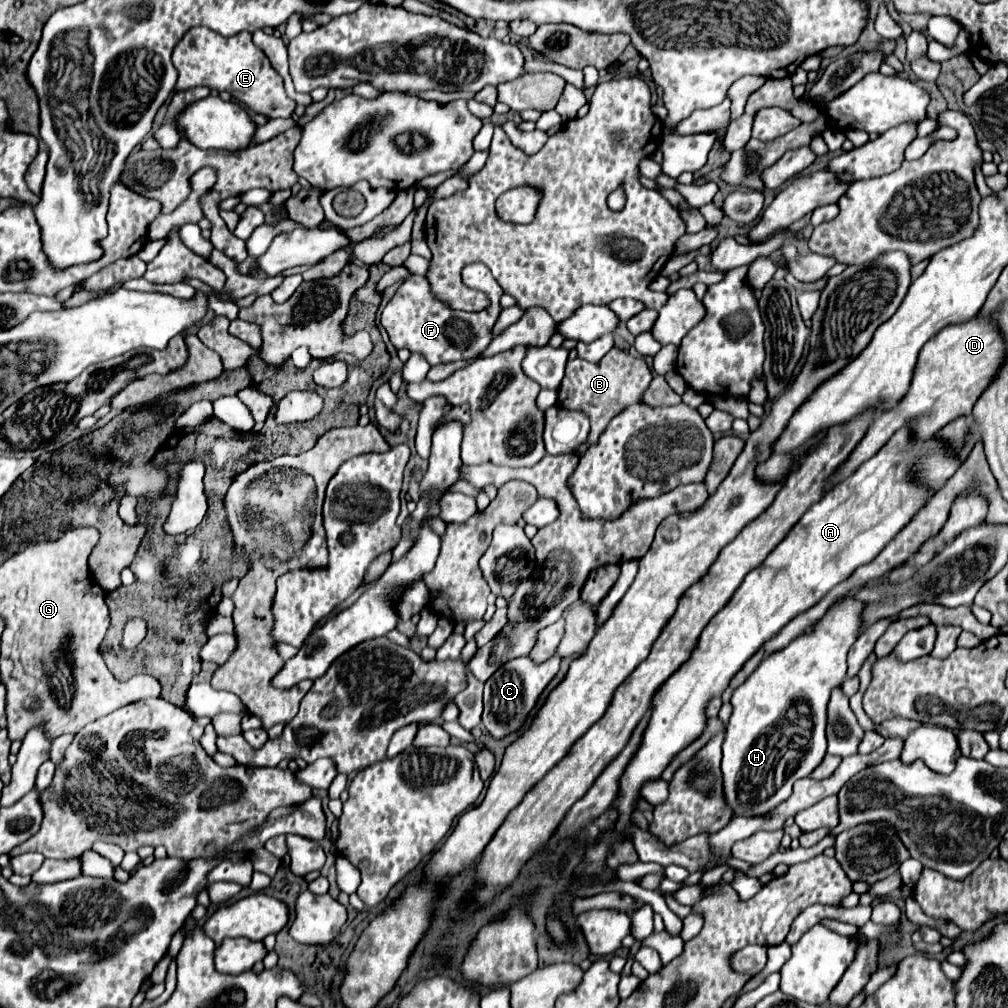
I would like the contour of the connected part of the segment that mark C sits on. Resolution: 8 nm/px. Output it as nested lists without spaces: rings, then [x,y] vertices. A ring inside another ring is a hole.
[[[523,656],[519,660],[511,660],[511,664],[503,664],[503,668],[499,668],[495,672],[495,676],[491,676],[491,680],[485,682],[485,694],[483,694],[483,724],[487,728],[487,732],[495,738],[501,740],[511,732],[517,732],[529,712],[533,710],[533,706],[537,704],[541,692],[545,690],[545,686],[557,676],[559,672],[559,658],[553,656],[551,660],[543,662],[543,664],[531,664],[531,658]]]

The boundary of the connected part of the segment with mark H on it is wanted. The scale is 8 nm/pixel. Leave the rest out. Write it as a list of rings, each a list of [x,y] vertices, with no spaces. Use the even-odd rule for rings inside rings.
[[[851,596],[831,608],[813,632],[801,634],[787,648],[767,656],[733,692],[731,718],[723,742],[723,786],[737,816],[761,816],[785,802],[797,780],[809,776],[823,760],[827,740],[827,696],[847,672],[847,652],[861,628],[863,604]]]

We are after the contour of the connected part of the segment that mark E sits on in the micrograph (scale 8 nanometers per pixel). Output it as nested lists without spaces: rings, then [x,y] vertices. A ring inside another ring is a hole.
[[[191,28],[183,40],[173,50],[173,64],[179,70],[179,80],[175,90],[187,90],[195,86],[219,88],[219,92],[229,92],[233,100],[241,102],[245,108],[275,118],[291,118],[295,112],[295,102],[285,96],[284,81],[271,66],[269,58],[259,50],[249,32],[239,32],[235,36],[219,36],[209,28]]]

